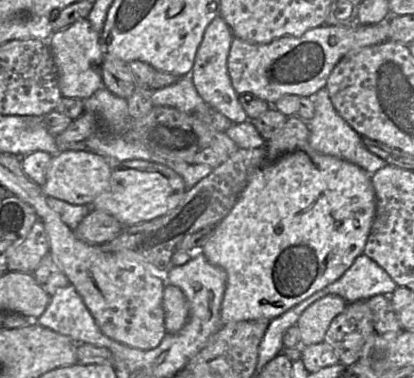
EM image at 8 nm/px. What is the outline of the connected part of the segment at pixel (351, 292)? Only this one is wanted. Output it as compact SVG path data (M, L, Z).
M362 253L338 280L317 291L316 298L334 291L351 303L375 295L390 296L396 287L386 271Z

